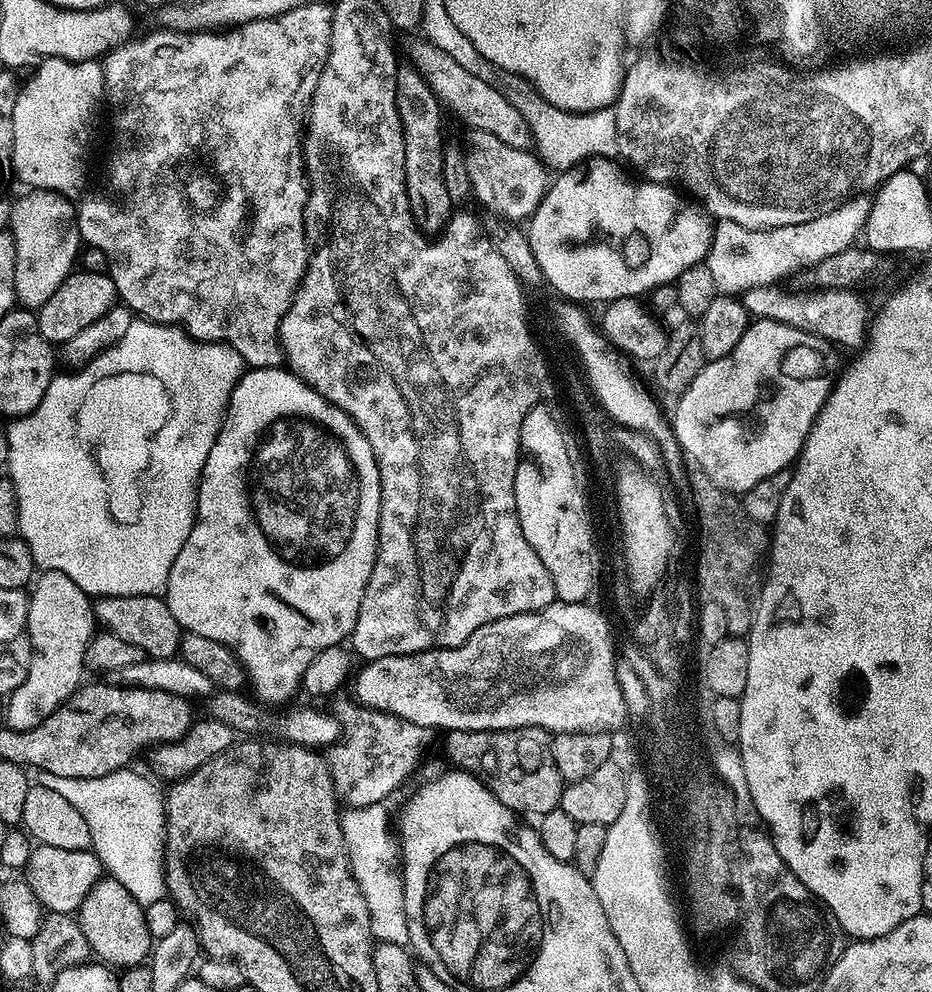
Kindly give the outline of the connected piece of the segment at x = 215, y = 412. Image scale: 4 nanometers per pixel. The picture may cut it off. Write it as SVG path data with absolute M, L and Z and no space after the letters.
M136 318L133 319L130 330L126 330L126 334L122 334L122 338L118 338L114 346L98 354L83 368L68 374L72 376L53 375L50 386L36 409L25 416L15 417L7 425L9 458L6 472L16 487L17 506L20 509L18 532L31 550L33 561L39 567L41 564L52 572L61 572L82 591L89 592L92 598L160 596L168 587L174 558L178 558L182 546L186 546L186 538L190 538L190 530L196 521L196 495L200 489L200 476L204 473L210 446L214 446L220 426L224 423L228 400L245 371L244 359L229 344L195 340L179 326L154 324L143 318Z

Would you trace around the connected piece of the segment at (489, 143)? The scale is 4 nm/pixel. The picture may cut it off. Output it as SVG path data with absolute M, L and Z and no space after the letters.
M471 129L466 143L466 168L475 199L478 198L491 213L510 222L526 220L535 212L548 186L547 169L529 149L512 147L492 132Z

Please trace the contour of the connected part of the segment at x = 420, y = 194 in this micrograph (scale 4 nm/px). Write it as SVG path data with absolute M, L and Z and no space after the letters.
M408 62L401 63L396 70L396 105L404 135L404 181L412 219L421 232L439 234L454 212L454 205L446 192L446 183L443 182L446 138L444 124L440 121L442 105L434 90L430 90L425 82L424 75Z

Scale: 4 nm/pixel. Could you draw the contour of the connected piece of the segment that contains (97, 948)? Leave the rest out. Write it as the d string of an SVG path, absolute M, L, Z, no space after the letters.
M104 876L96 881L76 917L89 949L101 963L114 968L137 967L149 957L154 941L146 926L144 906L112 877Z

